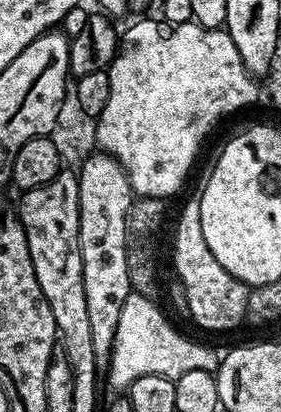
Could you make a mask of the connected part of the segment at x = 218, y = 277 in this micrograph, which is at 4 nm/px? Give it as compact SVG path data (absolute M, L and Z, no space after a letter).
M200 196L187 198L177 217L177 230L173 233L173 269L181 280L185 305L199 328L221 333L246 320L250 290L242 281L232 277L215 255L211 255L211 247L207 247L207 239L203 239Z

